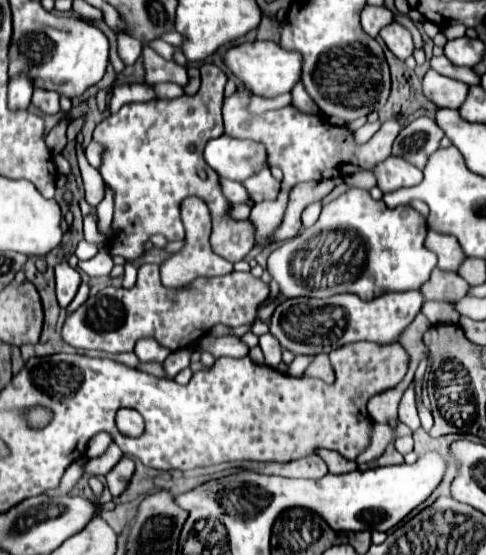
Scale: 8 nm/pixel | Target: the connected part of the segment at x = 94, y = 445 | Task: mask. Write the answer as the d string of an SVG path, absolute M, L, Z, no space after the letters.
M98 433L90 443L88 443L88 451L86 451L86 457L88 459L94 459L94 457L100 457L106 453L106 449L110 447L112 443L112 437L108 433Z

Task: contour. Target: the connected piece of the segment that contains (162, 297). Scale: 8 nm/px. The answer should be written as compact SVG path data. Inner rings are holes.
M142 265L138 269L138 281L132 289L116 289L116 287L104 287L96 295L90 295L84 305L80 305L74 313L70 313L62 327L62 339L76 347L76 349L102 349L108 353L122 353L132 351L134 343L142 337L156 337L158 343L170 351L182 349L182 347L194 347L214 325L222 323L228 327L240 327L240 325L254 325L258 305L270 297L270 287L262 279L256 279L252 273L238 273L232 271L222 277L202 277L194 283L190 283L186 289L166 289L160 283L160 271L158 265Z

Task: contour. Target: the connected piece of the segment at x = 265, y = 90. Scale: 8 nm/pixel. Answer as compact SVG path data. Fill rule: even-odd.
M254 41L254 43L244 43L238 47L232 47L226 51L224 61L228 69L246 85L252 89L254 95L260 97L278 97L282 93L290 93L294 85L300 81L302 75L302 55L296 51L286 51L274 41Z

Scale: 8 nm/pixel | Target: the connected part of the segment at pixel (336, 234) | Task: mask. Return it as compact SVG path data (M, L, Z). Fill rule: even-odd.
M352 187L338 199L322 207L318 221L298 233L294 239L284 241L268 257L268 273L278 281L280 293L286 299L292 297L328 297L336 293L356 293L364 301L388 291L410 291L420 289L436 267L434 253L424 249L428 225L424 217L410 205L388 209L384 201L374 201L366 189Z

